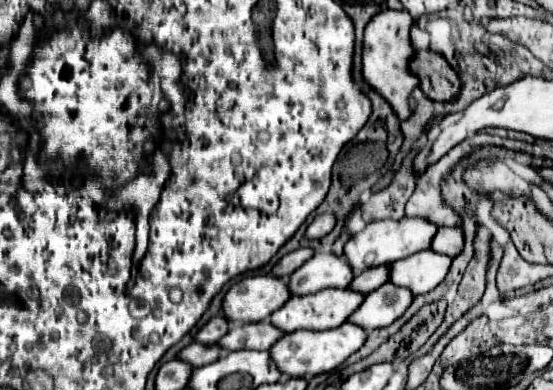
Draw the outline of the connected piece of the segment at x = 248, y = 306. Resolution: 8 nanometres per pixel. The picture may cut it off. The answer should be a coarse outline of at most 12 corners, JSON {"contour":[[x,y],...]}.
{"contour":[[274,275],[244,277],[222,299],[234,323],[268,319],[290,299]]}

